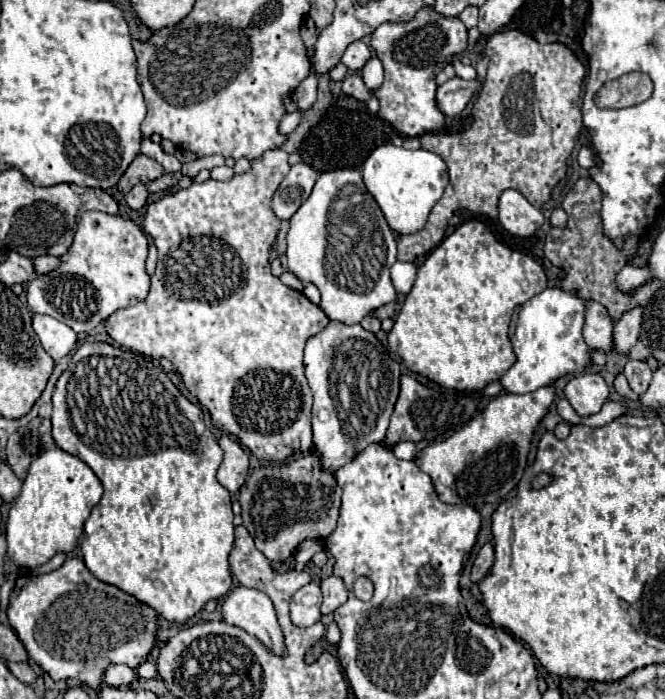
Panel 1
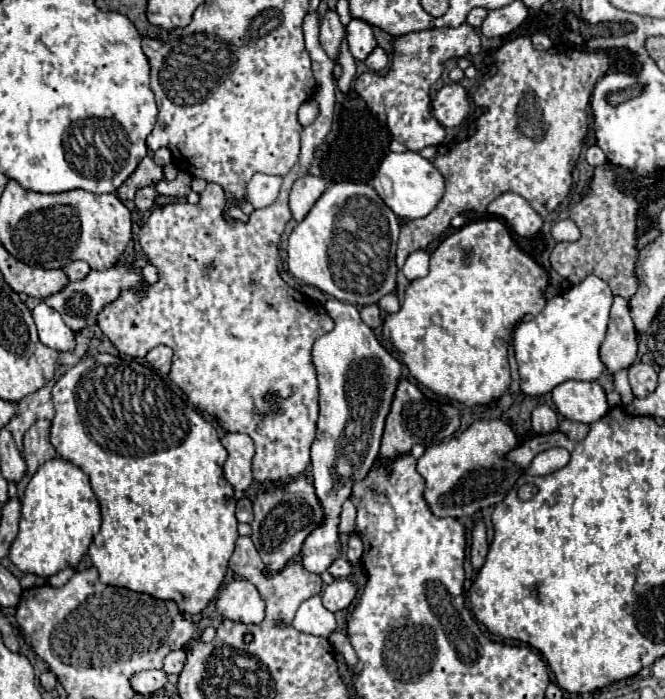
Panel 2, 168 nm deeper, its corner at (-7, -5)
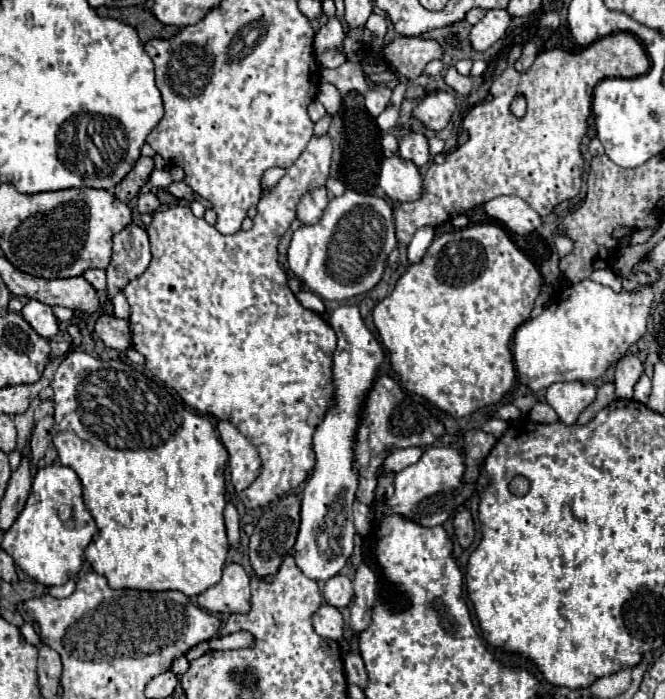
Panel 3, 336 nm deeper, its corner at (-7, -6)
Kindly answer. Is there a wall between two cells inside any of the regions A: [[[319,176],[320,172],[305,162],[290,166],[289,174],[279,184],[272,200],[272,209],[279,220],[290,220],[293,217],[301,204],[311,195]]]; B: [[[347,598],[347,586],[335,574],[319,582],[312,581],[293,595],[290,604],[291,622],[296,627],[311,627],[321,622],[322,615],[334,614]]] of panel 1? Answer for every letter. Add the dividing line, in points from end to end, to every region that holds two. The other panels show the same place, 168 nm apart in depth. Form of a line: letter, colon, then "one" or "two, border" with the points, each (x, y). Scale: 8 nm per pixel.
A: one
B: two, border (319, 582), (321, 594), (319, 610), (322, 614)

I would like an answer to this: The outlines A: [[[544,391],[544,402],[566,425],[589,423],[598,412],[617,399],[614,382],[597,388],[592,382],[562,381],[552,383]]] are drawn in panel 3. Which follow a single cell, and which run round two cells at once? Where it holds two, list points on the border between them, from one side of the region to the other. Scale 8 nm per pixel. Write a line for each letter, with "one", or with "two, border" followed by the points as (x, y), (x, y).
A: two, border (597, 388), (595, 396), (579, 413), (577, 421)

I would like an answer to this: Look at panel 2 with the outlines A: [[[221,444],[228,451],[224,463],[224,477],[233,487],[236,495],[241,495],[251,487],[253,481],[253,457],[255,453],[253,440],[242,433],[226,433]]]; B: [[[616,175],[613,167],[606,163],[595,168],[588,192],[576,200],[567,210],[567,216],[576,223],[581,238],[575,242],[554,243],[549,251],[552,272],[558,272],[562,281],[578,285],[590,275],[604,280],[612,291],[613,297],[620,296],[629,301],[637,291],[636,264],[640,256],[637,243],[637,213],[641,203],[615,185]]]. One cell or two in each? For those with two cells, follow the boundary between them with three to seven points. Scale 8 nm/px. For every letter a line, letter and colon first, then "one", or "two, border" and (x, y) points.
A: one
B: one

